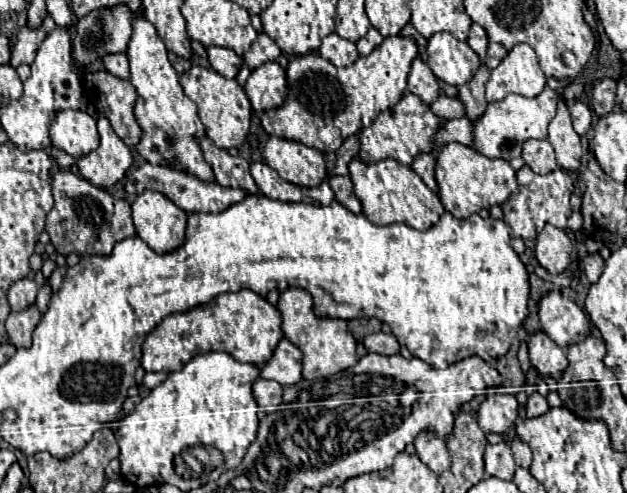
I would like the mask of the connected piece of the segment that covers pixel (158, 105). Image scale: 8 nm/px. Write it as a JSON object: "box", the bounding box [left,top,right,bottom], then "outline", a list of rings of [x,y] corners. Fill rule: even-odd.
{"box":[127,16,213,182],"outline":[[[143,16],[135,18],[135,28],[127,46],[129,58],[129,82],[137,90],[135,100],[135,118],[143,130],[141,144],[137,144],[137,152],[151,164],[173,164],[175,168],[189,172],[201,180],[213,182],[211,166],[203,160],[197,138],[205,134],[203,124],[197,116],[197,104],[183,92],[179,84],[179,76],[173,70],[167,48],[163,40],[157,36],[157,30]],[[167,136],[173,136],[173,144],[167,144]]]}

